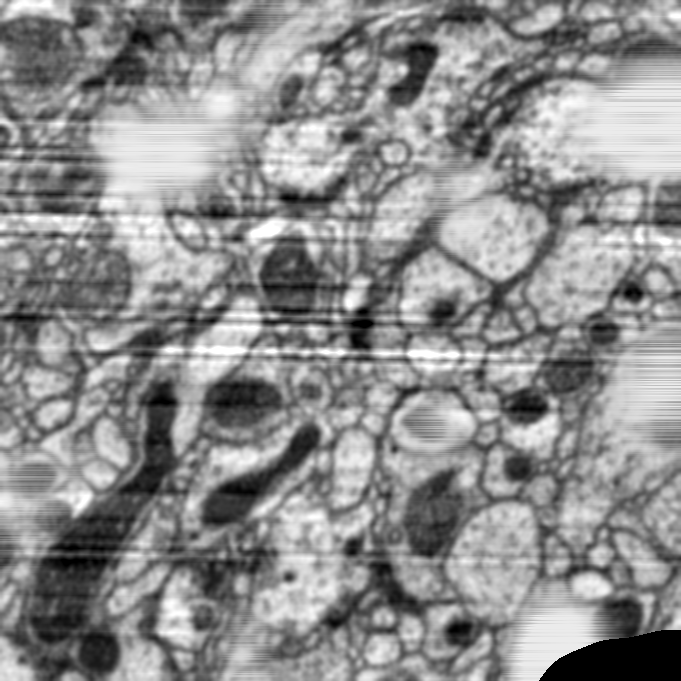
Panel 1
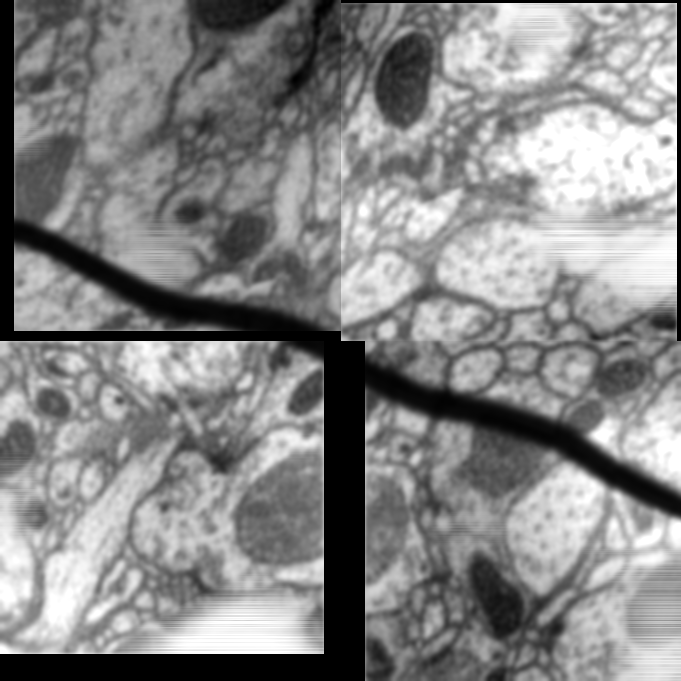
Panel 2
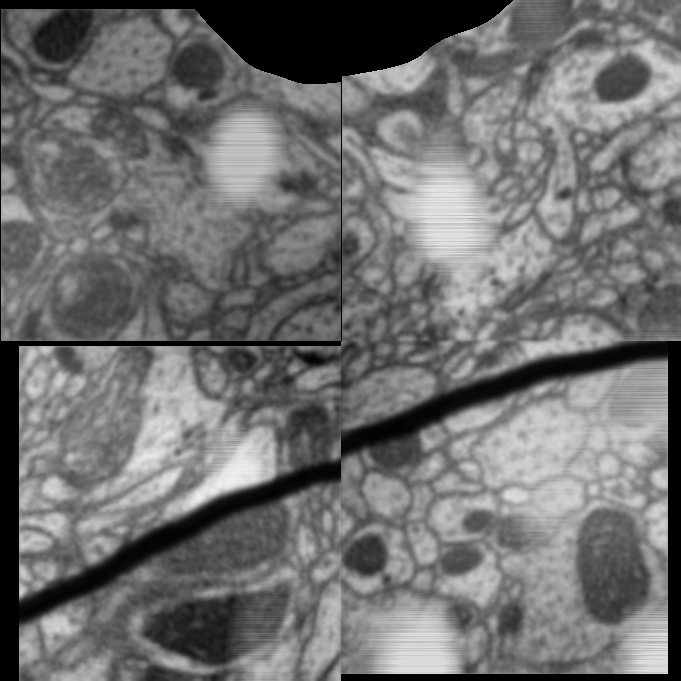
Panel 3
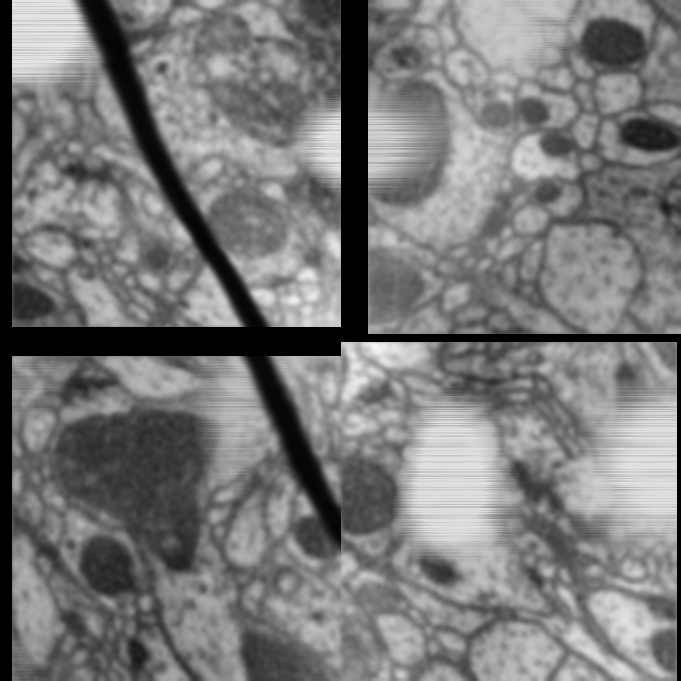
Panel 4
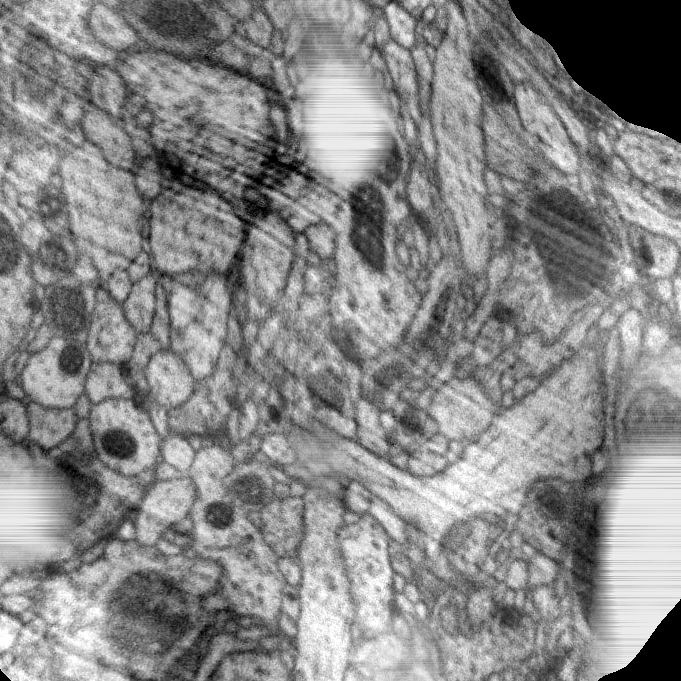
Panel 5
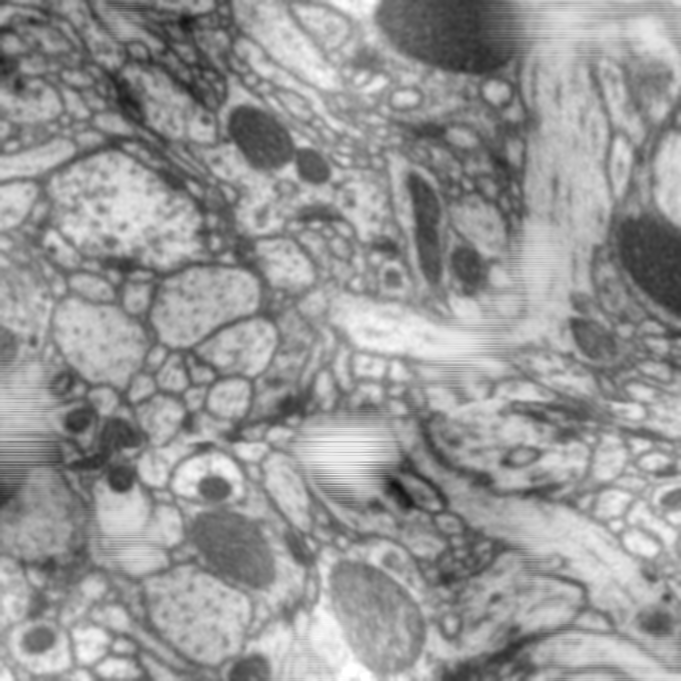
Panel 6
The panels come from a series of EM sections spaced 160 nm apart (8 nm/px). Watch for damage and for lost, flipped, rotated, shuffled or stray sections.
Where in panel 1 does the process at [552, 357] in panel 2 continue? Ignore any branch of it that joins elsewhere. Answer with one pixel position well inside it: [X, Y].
[511, 369]

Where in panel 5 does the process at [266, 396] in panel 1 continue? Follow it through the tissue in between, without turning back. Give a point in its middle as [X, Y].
[282, 519]

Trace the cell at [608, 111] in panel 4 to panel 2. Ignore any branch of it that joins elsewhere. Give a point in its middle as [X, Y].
[473, 371]

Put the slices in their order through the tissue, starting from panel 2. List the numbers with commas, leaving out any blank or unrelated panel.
2, 6, 5, 1, 3, 4

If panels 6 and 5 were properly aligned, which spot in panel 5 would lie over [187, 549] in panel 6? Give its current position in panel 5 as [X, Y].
[44, 449]

